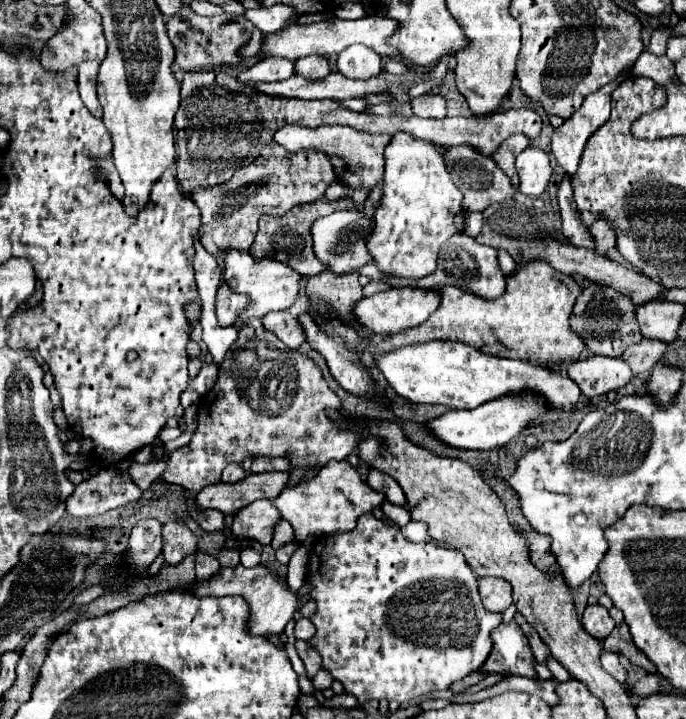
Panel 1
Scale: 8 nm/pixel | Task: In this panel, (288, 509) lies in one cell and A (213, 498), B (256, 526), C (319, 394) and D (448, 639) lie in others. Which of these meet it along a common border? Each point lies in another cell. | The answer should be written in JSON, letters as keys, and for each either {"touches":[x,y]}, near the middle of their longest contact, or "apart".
{"A":{"touches":[281,491]},"B":{"touches":[277,509]},"C":{"touches":[333,459]},"D":{"touches":[345,530]}}

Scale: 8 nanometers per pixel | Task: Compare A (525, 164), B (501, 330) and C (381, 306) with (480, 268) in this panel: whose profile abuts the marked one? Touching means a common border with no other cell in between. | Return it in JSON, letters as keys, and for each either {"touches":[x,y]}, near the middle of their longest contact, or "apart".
{"A":"apart","B":{"touches":[472,293]},"C":{"touches":[425,288]}}

